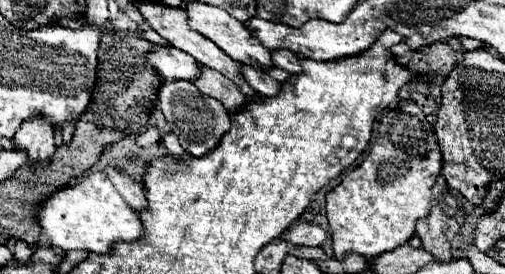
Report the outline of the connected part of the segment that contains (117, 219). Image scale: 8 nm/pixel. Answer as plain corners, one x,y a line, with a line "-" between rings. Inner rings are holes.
103,171
89,173
87,177
83,177
81,183
59,189
35,209
35,215
49,243
61,247
63,251
85,249
97,255
109,255
113,243
137,241
145,237
137,211
133,211
125,203
125,199
117,193
117,189

